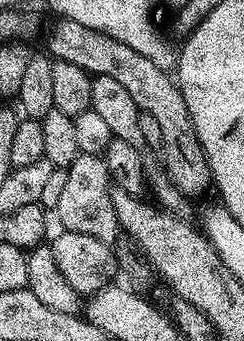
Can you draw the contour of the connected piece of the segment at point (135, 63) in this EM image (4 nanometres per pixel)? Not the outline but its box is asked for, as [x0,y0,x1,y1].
[46,17,212,198]

